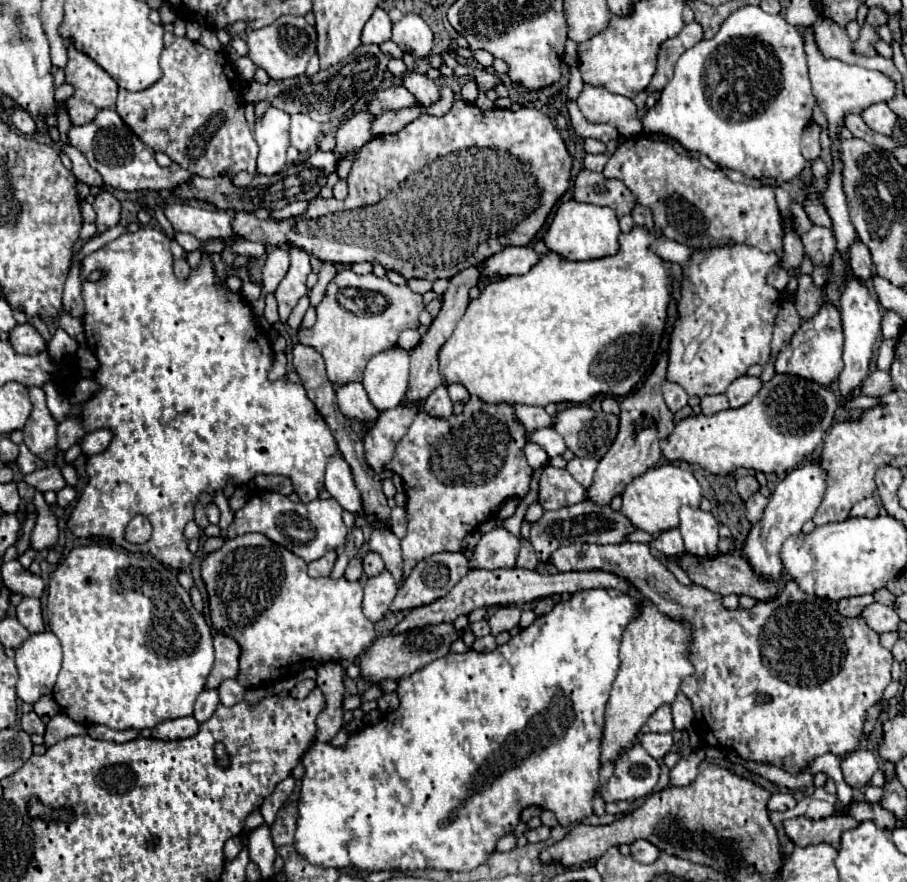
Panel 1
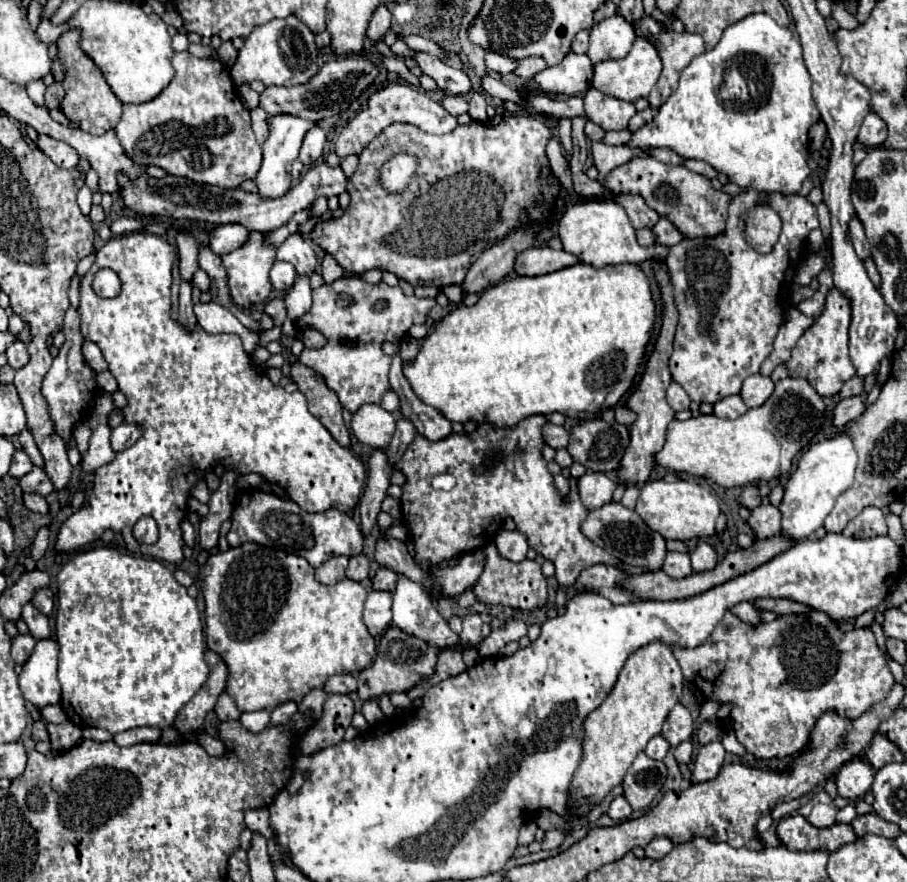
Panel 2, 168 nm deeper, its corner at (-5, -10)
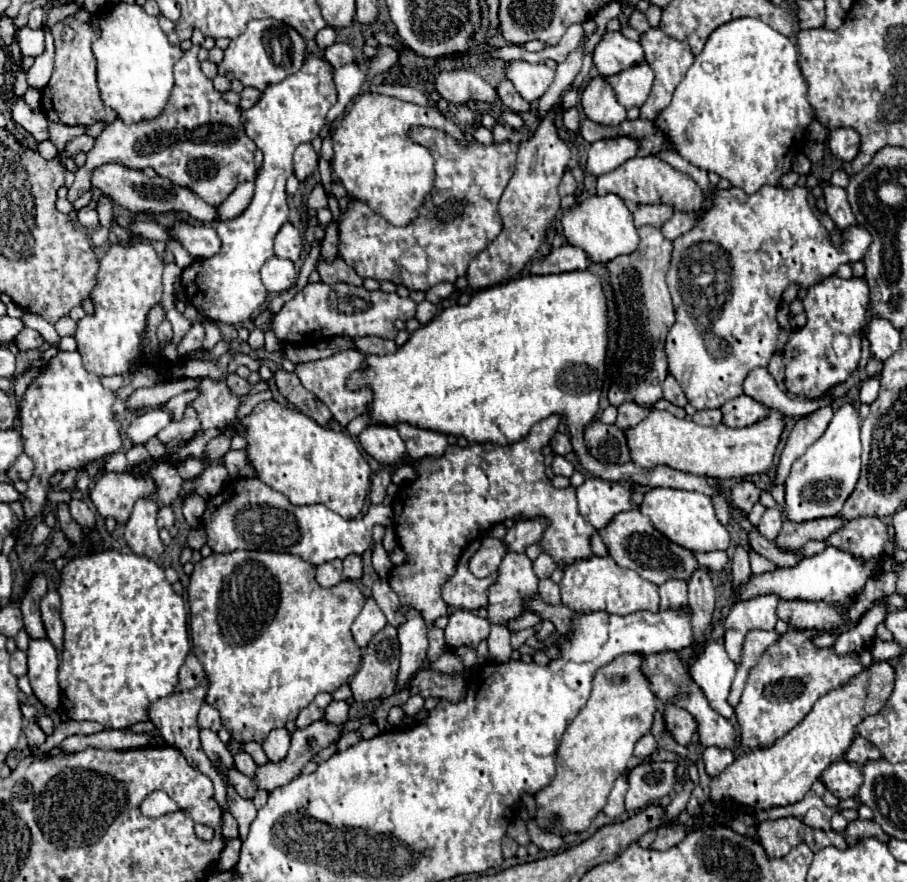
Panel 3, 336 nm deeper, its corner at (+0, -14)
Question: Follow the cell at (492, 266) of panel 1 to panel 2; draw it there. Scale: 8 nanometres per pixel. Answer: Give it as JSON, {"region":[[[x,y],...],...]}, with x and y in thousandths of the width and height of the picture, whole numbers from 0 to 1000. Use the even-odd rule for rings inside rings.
{"region":[[[605,279],[583,281],[583,286],[577,286],[574,290],[570,290],[568,308],[572,313],[596,313],[596,311],[605,311],[605,308],[614,308],[619,304],[632,302],[636,297],[638,293],[623,283],[610,283]]]}

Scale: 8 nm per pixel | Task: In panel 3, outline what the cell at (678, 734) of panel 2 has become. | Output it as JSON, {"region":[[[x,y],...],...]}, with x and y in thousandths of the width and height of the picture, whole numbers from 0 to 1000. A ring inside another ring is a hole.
{"region":[[[736,798],[734,800],[734,807],[732,807],[732,816],[734,816],[734,823],[736,823],[736,830],[741,832],[741,837],[756,846],[765,830],[767,830],[767,816],[752,803],[743,800],[743,798]]]}

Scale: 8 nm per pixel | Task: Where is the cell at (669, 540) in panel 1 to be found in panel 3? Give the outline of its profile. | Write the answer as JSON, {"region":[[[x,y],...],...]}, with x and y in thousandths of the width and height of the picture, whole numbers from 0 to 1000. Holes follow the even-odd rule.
{"region":[[[734,658],[728,664],[728,689],[750,689],[759,683],[754,658]]]}

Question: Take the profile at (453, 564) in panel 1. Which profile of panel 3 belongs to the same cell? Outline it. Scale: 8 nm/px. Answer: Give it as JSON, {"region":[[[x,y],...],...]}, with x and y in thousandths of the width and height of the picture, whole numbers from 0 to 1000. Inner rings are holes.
{"region":[[[538,608],[531,612],[527,626],[518,633],[516,642],[520,644],[520,651],[525,655],[536,655],[549,646],[556,628],[558,628],[558,621],[556,621],[553,612]]]}

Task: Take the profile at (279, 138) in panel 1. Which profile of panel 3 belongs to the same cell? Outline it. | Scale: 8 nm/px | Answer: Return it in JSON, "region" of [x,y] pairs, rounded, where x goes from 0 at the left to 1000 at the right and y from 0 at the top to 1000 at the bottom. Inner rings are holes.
{"region":[[[337,63],[335,75],[315,91],[295,98],[282,120],[267,127],[271,152],[291,175],[291,184],[280,204],[280,224],[276,234],[258,249],[238,252],[245,270],[245,283],[227,295],[216,295],[201,308],[201,322],[212,347],[229,363],[265,367],[273,363],[293,342],[293,327],[287,317],[287,304],[302,290],[302,270],[318,252],[315,202],[322,193],[322,175],[333,161],[344,161],[357,145],[359,127],[370,118],[370,98],[362,70],[351,63]]]}

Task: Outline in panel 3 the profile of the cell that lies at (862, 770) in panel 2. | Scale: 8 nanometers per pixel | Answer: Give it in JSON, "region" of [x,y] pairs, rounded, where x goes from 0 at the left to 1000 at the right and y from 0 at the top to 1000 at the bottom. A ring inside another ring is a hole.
{"region":[[[922,862],[908,873],[906,887],[922,905],[928,907],[928,905],[944,905],[948,889],[953,887],[953,880],[946,866]]]}

